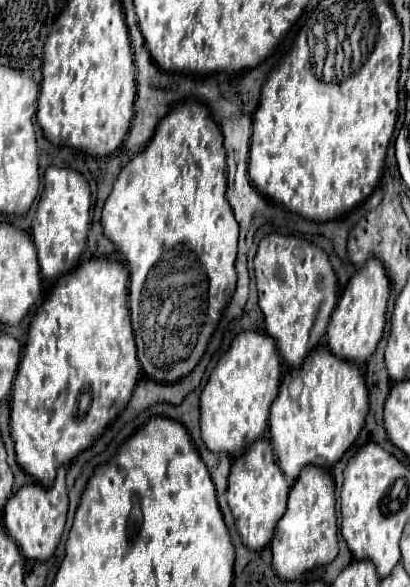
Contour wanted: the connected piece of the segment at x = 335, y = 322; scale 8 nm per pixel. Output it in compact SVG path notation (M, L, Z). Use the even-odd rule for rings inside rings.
M367 260L367 264L353 274L345 292L341 294L337 308L331 316L327 328L327 346L337 358L349 358L347 362L363 364L377 348L385 330L385 312L389 300L389 278L385 276L385 268L375 260Z

